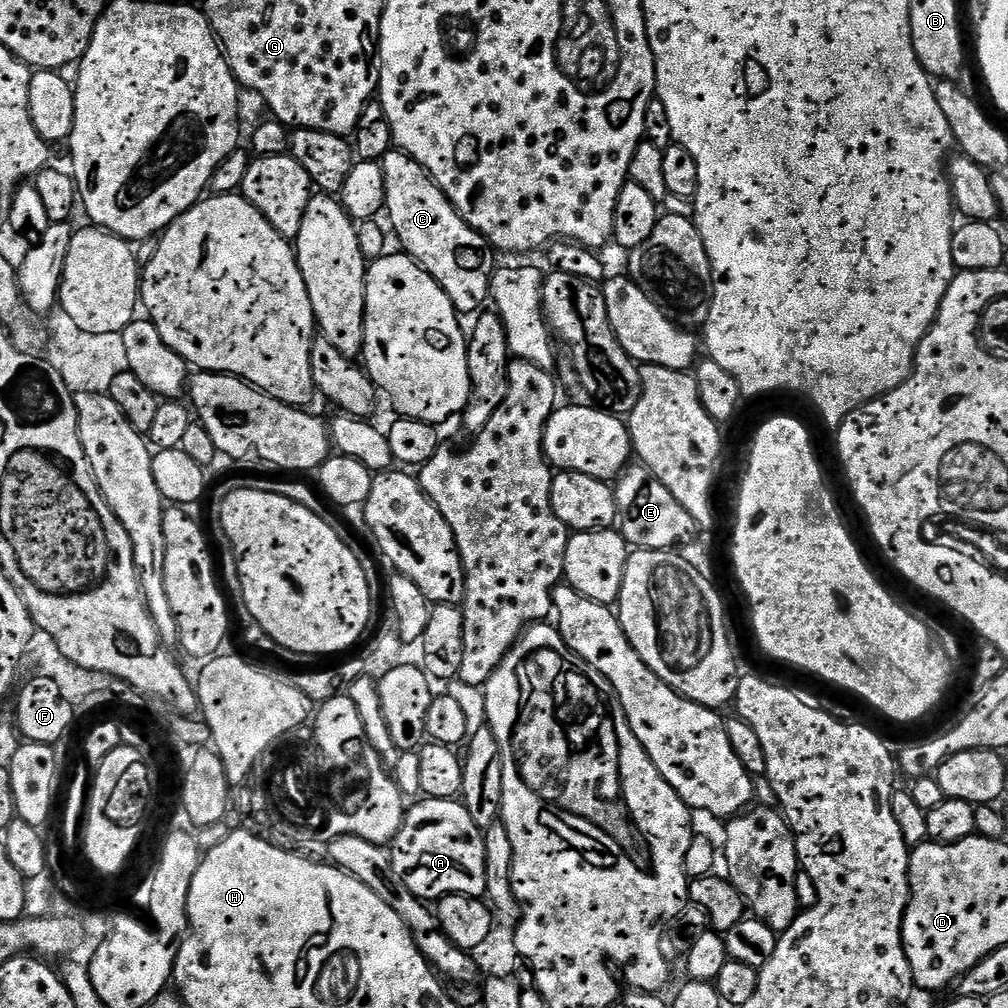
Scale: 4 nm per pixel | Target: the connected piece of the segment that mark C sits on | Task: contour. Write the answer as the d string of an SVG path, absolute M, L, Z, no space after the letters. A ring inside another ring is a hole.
M393 150L391 152L387 152L384 155L384 159L382 161L384 165L384 173L386 174L386 202L384 203L384 207L386 209L386 217L388 216L387 223L390 225L392 223L391 231L394 233L396 231L396 236L400 239L400 244L405 253L411 256L416 263L421 264L425 270L432 275L434 278L434 282L438 282L438 286L442 286L442 290L446 290L446 294L450 298L450 302L453 306L455 306L457 313L465 314L464 312L472 312L471 314L476 314L481 311L490 300L490 293L492 291L492 274L494 271L494 263L492 264L492 256L494 257L494 249L491 244L488 243L488 239L482 235L478 230L474 230L469 224L466 223L465 220L461 218L458 214L458 210L454 205L451 204L450 201L446 198L446 194L443 192L440 187L437 186L435 182L432 181L431 176L428 175L428 172L422 165L418 162L414 162L414 158L410 158L405 154L405 152L401 152L399 150Z

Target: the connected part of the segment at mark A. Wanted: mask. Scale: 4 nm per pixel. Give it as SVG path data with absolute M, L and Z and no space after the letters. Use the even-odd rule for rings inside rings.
M420 798L416 805L409 807L404 814L404 821L398 834L390 845L392 872L405 888L411 890L421 902L439 902L446 896L483 897L486 893L486 850L484 832L470 818L459 799L429 800Z

